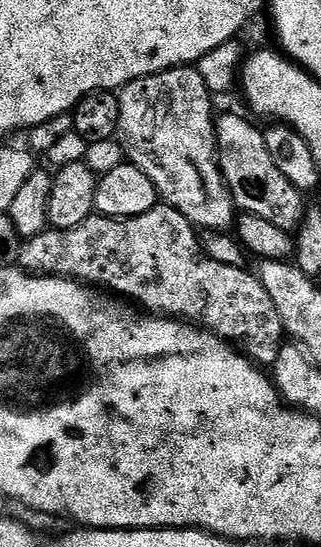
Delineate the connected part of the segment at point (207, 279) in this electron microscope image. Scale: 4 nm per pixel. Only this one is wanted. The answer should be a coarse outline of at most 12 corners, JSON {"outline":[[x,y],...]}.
{"outline":[[174,207],[94,213],[16,266],[218,335],[261,369],[286,338],[256,274]]}

